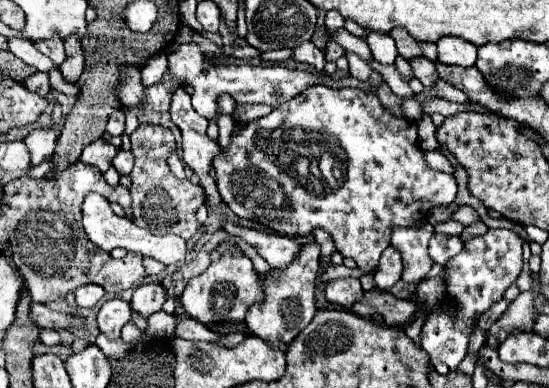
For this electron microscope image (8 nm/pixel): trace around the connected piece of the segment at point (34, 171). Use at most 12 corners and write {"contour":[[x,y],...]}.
{"contour":[[48,157],[38,166],[31,166],[27,175],[45,177],[52,169],[52,158]]}

